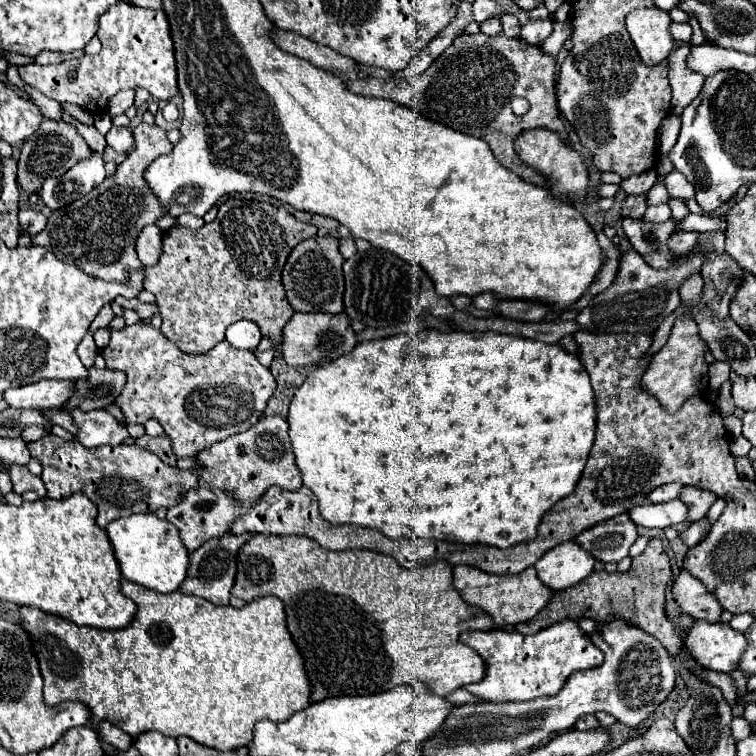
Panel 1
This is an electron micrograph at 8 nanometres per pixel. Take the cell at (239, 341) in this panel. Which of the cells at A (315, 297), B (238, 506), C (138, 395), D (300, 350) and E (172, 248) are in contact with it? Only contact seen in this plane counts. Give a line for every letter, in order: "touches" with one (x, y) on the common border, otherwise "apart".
A: apart
B: apart
C: touches (238, 347)
D: apart
E: touches (245, 319)

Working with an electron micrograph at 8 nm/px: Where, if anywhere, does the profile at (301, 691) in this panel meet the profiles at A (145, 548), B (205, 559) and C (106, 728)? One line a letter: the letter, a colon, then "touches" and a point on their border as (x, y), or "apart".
A: touches (148, 587)
B: touches (202, 597)
C: touches (118, 727)

